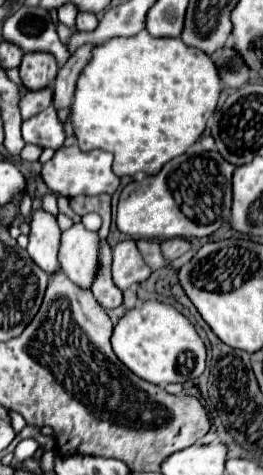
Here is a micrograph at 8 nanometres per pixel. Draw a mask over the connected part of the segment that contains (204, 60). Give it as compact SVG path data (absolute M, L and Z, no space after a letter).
M141 30L139 34L131 36L131 38L111 38L101 46L95 46L91 52L91 62L87 62L87 66L81 70L79 80L77 80L77 88L75 88L75 98L73 98L73 106L71 106L71 126L73 126L73 134L77 138L77 144L81 150L89 152L89 150L105 150L113 154L113 174L117 176L133 176L135 172L145 172L145 174L157 174L165 162L169 162L171 158L183 154L205 130L205 124L209 120L209 116L213 114L215 106L217 106L217 98L221 92L221 80L217 76L217 68L213 64L213 60L203 54L197 48L191 48L187 44L183 44L181 38L155 38L151 36L147 30Z

